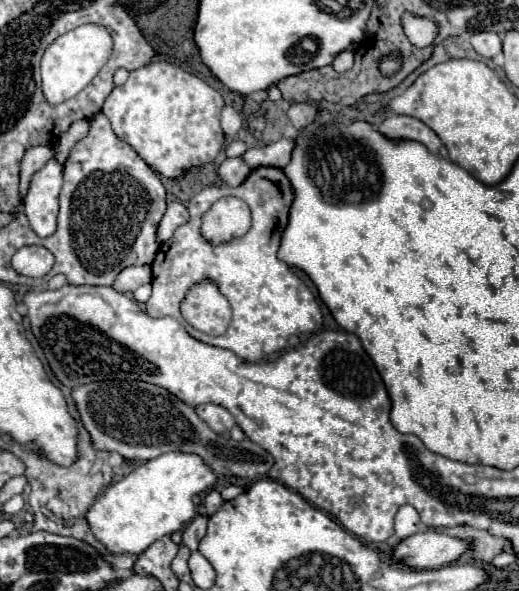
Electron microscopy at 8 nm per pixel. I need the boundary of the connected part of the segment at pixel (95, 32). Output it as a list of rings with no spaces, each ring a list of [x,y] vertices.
[[[81,24],[61,36],[57,36],[43,54],[41,76],[43,76],[43,94],[49,104],[61,104],[63,100],[79,94],[95,74],[105,66],[107,58],[113,52],[113,38],[105,26],[99,24]]]

